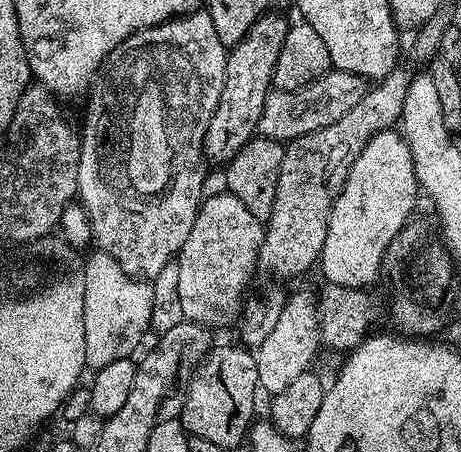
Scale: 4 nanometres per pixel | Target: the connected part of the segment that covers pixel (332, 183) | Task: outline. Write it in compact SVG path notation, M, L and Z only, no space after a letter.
M397 64L379 84L369 89L362 100L358 100L358 104L354 104L354 108L350 108L350 112L346 112L346 116L342 116L342 120L334 120L334 124L326 124L326 128L318 128L318 132L294 138L284 146L278 192L274 192L274 208L264 227L264 243L258 263L261 271L273 270L280 278L296 278L319 263L322 244L326 244L326 228L330 212L334 208L334 200L342 192L346 176L350 176L350 168L354 160L358 160L362 148L366 148L368 141L378 131L391 130L399 123L413 75L413 71L408 71L404 64Z

